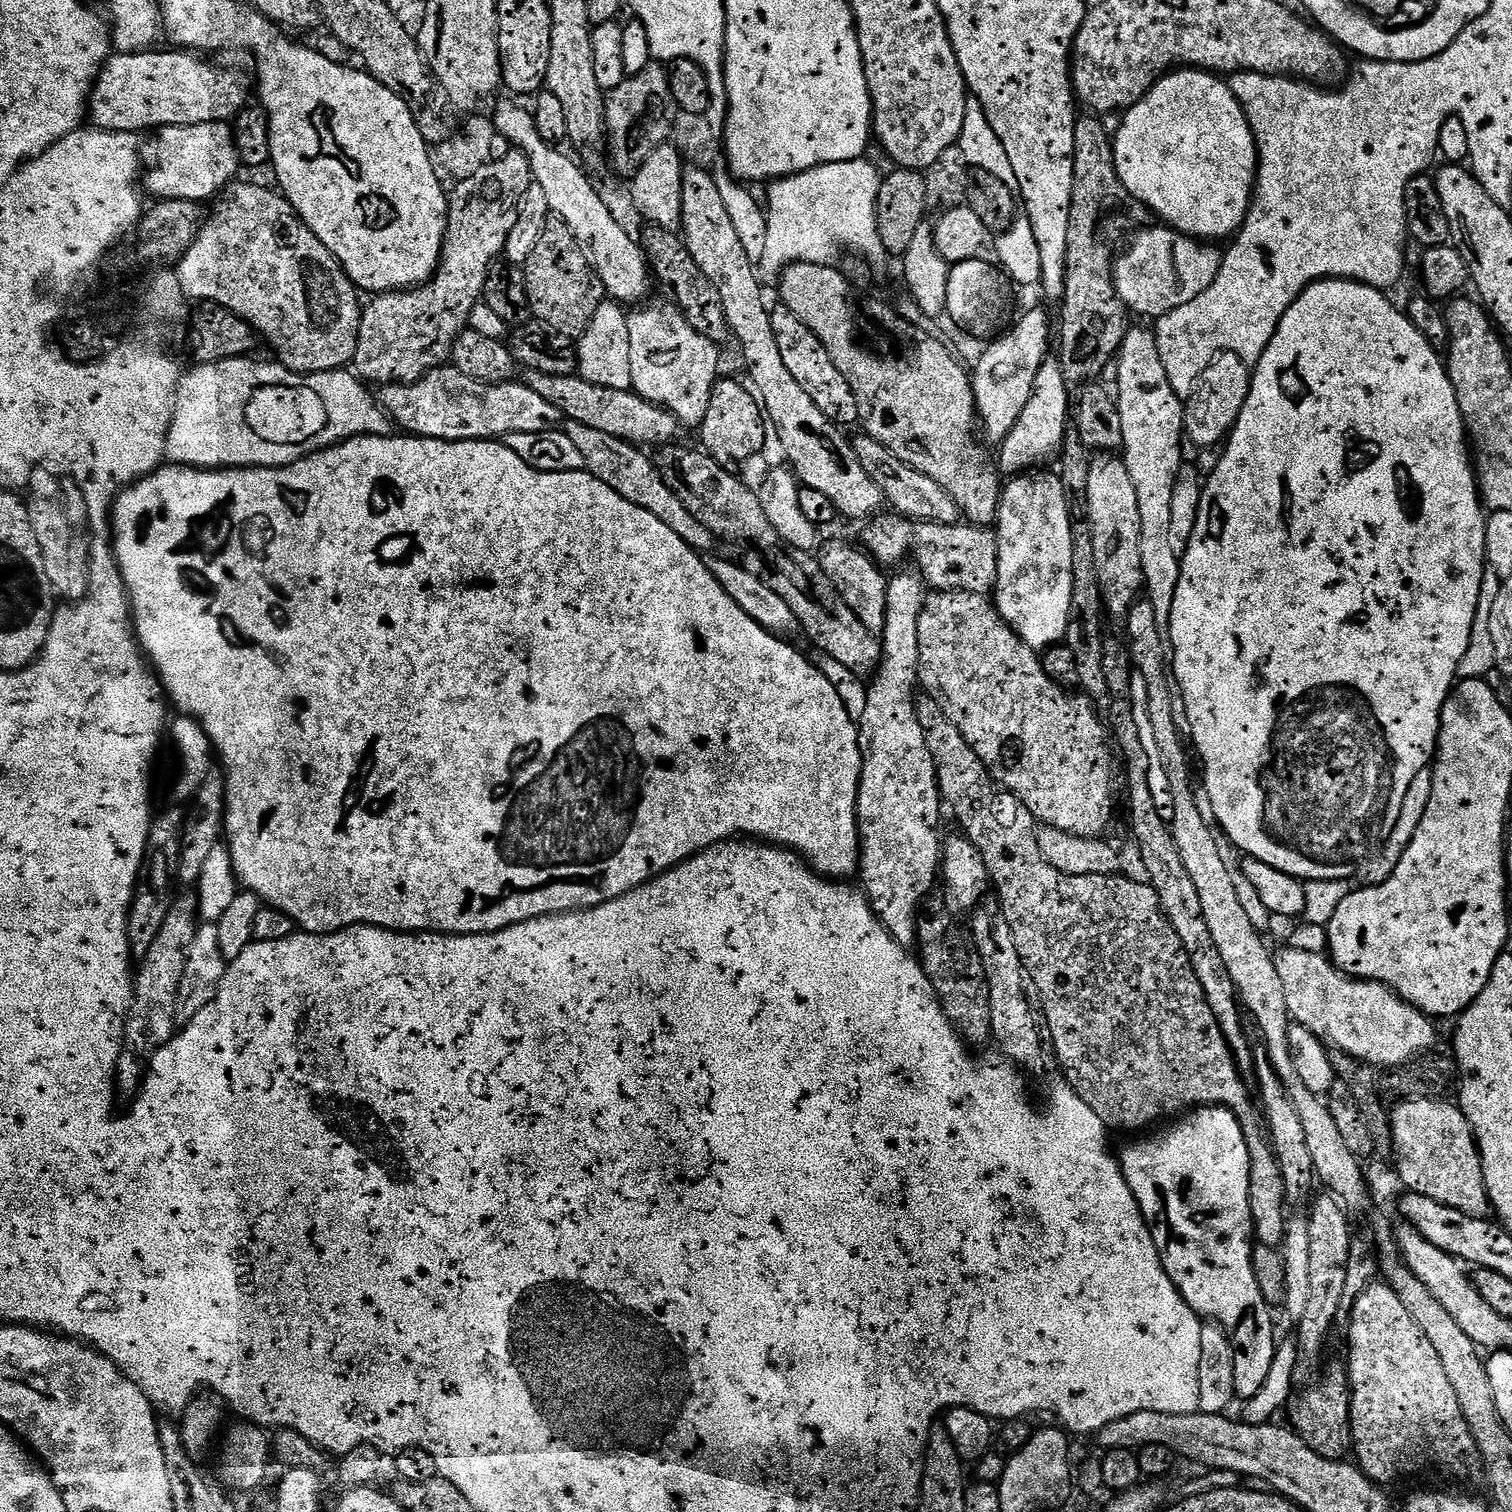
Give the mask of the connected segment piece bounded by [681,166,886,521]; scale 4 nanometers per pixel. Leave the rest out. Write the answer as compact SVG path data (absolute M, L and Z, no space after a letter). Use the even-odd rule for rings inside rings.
M688 166L684 169L681 227L682 239L688 248L690 258L698 262L698 270L702 270L702 274L706 274L710 282L714 282L718 294L722 294L722 310L726 314L729 333L734 340L736 336L737 342L740 343L740 352L744 355L744 364L748 367L749 378L752 379L751 387L762 405L762 411L771 431L776 432L778 438L782 438L784 459L790 465L791 471L795 472L796 479L803 487L826 494L826 498L834 502L837 513L841 517L849 516L852 520L865 519L864 521L875 517L883 509L880 507L885 507L886 504L882 490L878 490L870 474L862 470L862 462L858 462L853 441L847 440L840 433L843 431L836 423L826 418L826 414L822 414L818 406L814 406L814 398L810 398L810 394L806 394L806 390L798 386L794 374L790 374L790 369L787 368L786 361L778 350L778 338L774 338L770 304L764 301L764 292L760 289L761 277L750 259L746 258L745 247L742 246L741 239L738 238L737 231L730 222L729 212L725 209L725 203L722 202L713 173L707 167Z

